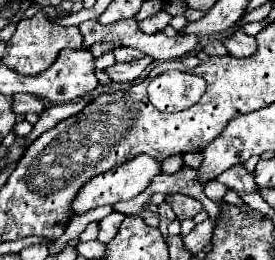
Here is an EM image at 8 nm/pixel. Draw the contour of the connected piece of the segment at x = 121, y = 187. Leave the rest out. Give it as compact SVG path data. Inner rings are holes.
M139 155L127 161L127 165L119 165L109 169L107 173L93 177L73 201L73 213L85 213L99 205L115 205L119 201L127 201L139 195L151 183L151 177L161 173L161 163L155 157Z

